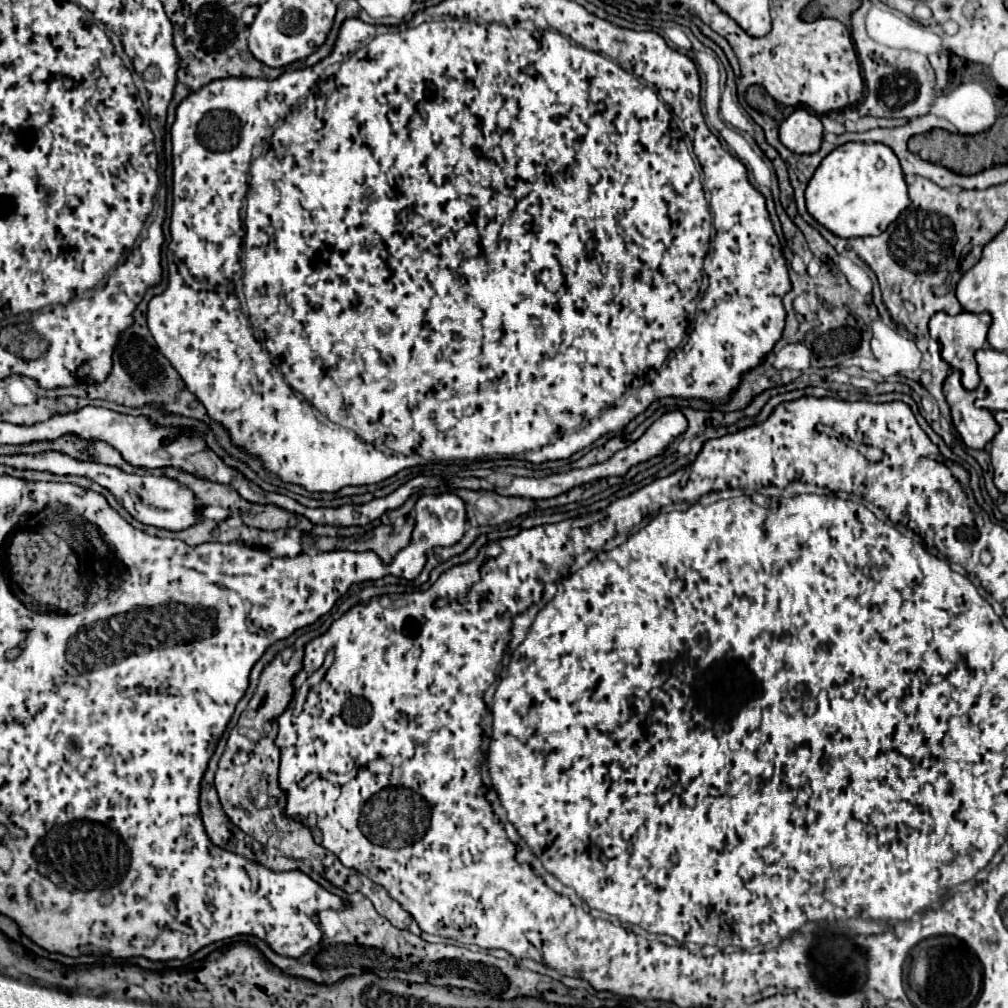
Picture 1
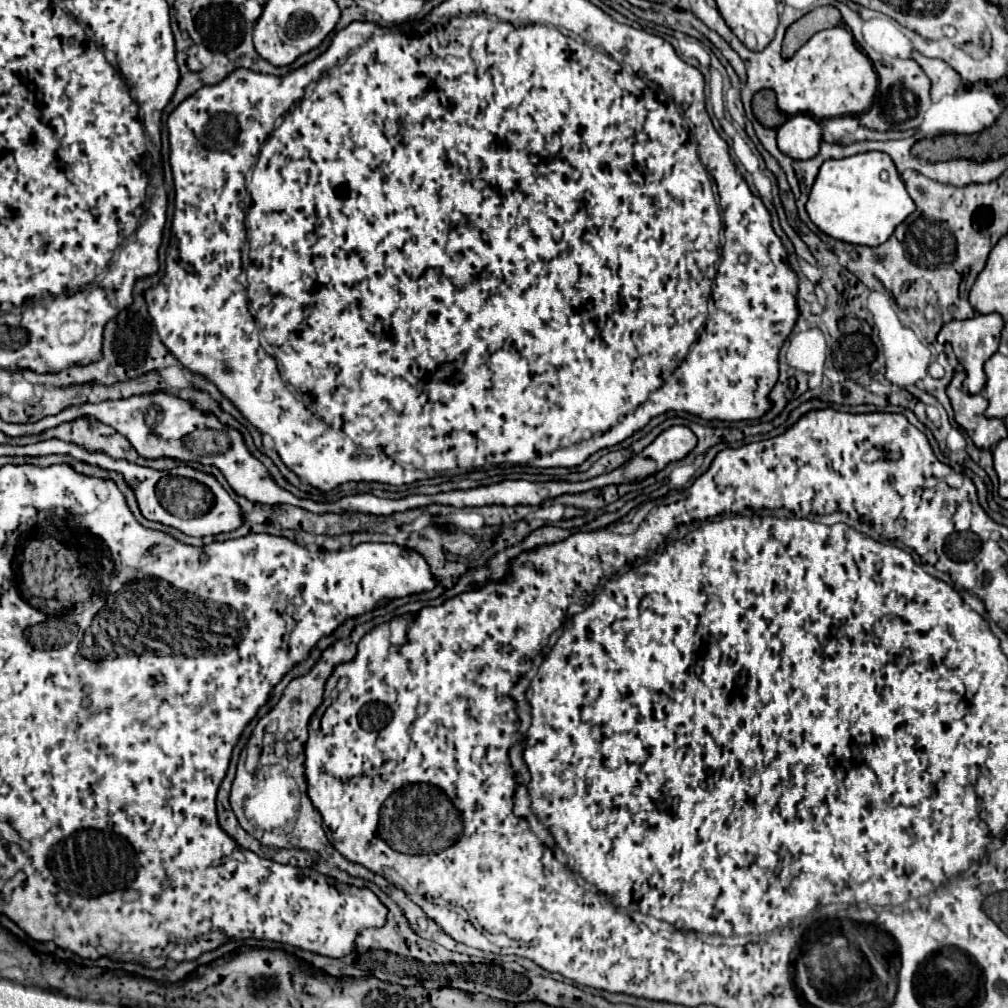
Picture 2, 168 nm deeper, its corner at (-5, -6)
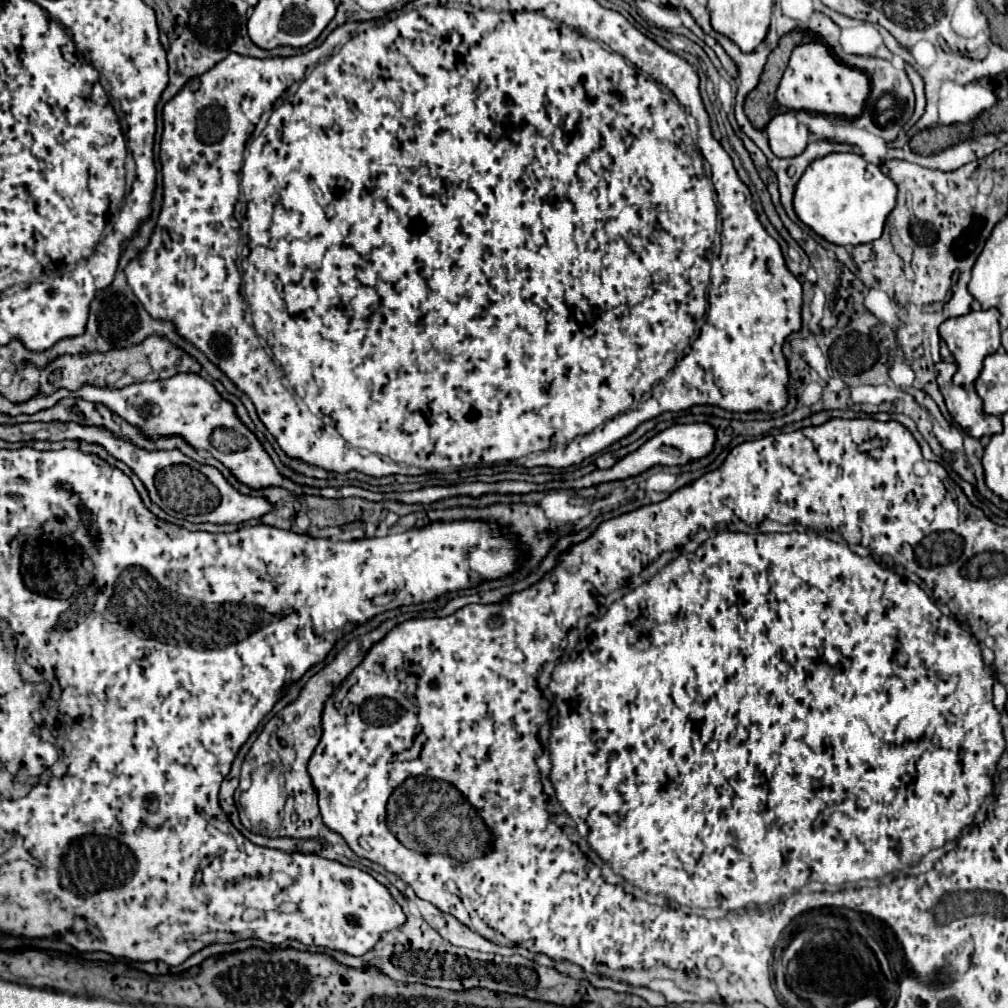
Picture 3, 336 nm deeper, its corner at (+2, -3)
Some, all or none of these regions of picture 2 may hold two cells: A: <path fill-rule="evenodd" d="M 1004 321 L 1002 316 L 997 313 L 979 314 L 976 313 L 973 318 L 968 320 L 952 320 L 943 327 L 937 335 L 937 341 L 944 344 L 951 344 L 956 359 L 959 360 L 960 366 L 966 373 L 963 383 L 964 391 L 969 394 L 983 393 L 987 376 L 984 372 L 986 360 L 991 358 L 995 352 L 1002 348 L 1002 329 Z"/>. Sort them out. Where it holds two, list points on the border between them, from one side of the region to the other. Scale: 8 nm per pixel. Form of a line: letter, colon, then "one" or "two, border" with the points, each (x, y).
A: one

